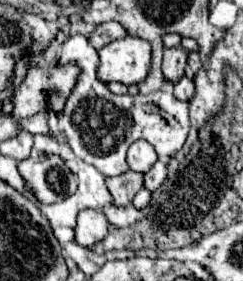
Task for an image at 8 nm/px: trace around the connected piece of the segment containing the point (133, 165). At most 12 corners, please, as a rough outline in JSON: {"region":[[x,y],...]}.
{"region":[[138,139],[128,149],[128,167],[146,173],[156,163],[156,151]]}

